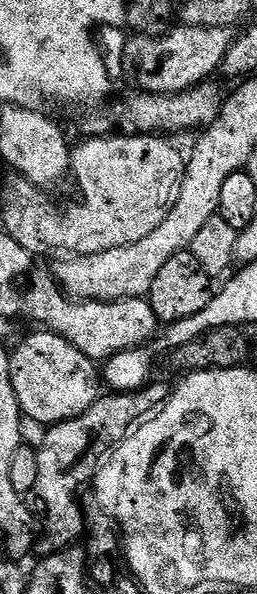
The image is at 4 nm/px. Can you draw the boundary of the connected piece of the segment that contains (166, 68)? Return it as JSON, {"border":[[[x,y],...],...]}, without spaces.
{"border":[[[176,25],[167,35],[137,35],[124,47],[124,63],[136,74],[141,92],[149,95],[176,95],[199,83],[211,80],[220,69],[226,49],[230,49],[234,35],[227,27],[190,27]]]}

